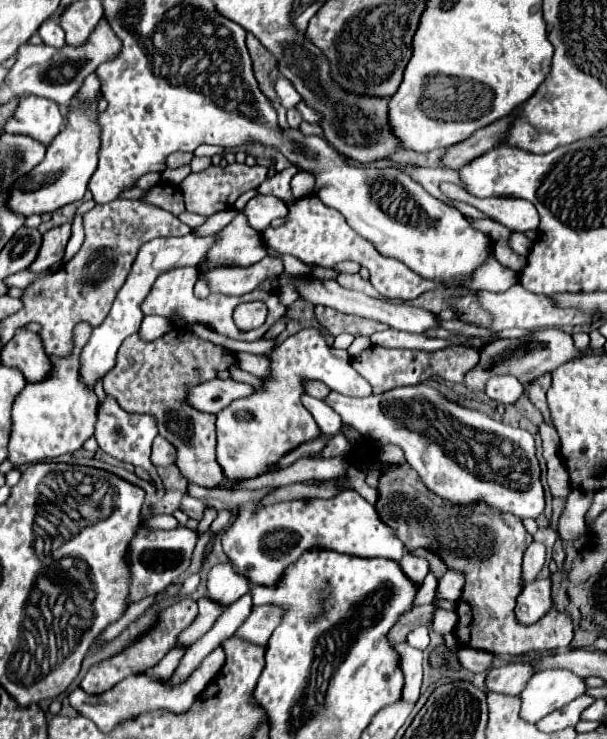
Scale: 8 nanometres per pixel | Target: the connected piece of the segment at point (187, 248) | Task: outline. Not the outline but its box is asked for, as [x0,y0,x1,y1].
[79,233,215,387]

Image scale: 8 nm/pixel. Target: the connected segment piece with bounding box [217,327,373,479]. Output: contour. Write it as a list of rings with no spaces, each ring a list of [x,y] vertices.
[[[315,327],[287,337],[269,353],[269,361],[271,373],[263,379],[263,387],[217,413],[217,463],[225,477],[237,475],[237,479],[255,479],[265,475],[277,469],[279,459],[291,449],[319,437],[321,429],[313,421],[313,415],[301,405],[301,395],[305,393],[303,381],[323,381],[331,390],[352,397],[373,394],[371,385],[353,371],[351,361],[333,355],[323,333]]]

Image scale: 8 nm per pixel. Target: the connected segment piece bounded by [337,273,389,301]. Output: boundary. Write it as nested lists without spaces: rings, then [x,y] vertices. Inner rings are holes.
[[[341,273],[341,275],[337,277],[337,283],[339,283],[341,287],[345,287],[345,289],[357,289],[357,291],[367,293],[367,295],[371,295],[371,297],[377,297],[377,299],[381,299],[381,301],[389,301],[389,299],[381,297],[381,295],[379,295],[379,293],[373,289],[373,285],[371,285],[369,281],[361,279],[361,275],[349,275],[349,273]]]

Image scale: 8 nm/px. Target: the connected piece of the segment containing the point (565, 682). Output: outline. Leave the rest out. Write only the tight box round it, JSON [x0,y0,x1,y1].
[521,669,587,723]

